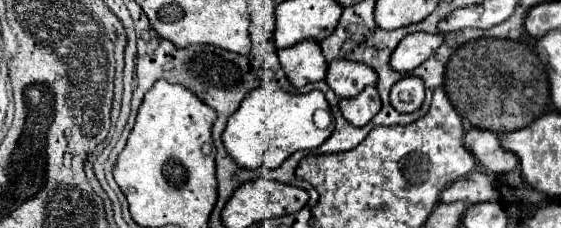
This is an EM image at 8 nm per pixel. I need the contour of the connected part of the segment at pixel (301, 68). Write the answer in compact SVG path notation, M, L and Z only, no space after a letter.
M314 38L306 42L298 42L298 46L278 50L278 58L294 88L302 88L310 82L318 82L326 78L328 64L322 56L320 42Z

